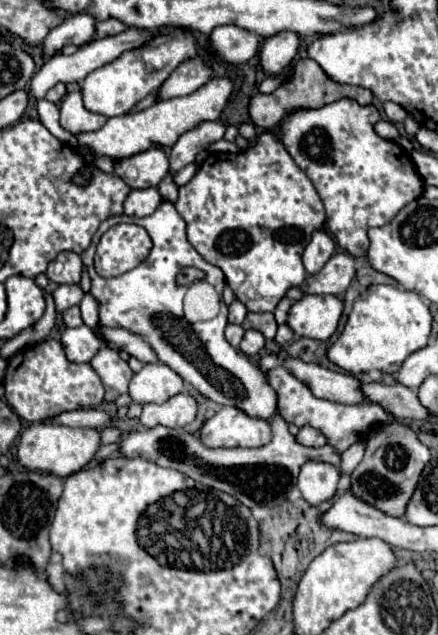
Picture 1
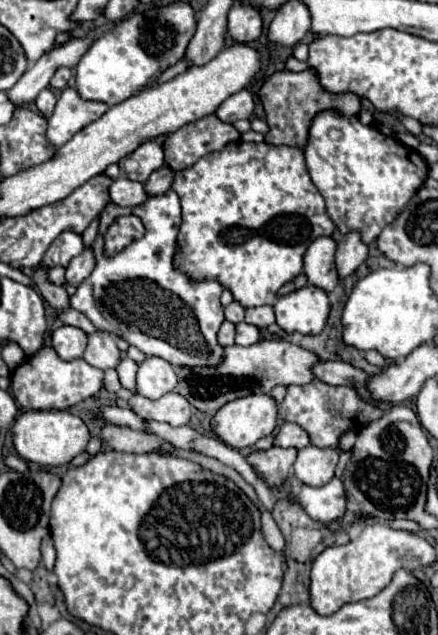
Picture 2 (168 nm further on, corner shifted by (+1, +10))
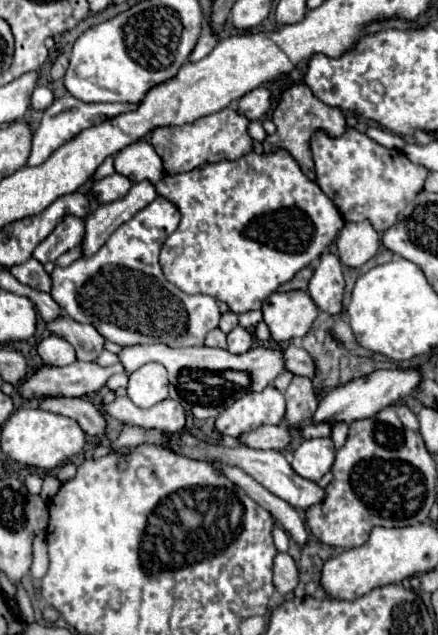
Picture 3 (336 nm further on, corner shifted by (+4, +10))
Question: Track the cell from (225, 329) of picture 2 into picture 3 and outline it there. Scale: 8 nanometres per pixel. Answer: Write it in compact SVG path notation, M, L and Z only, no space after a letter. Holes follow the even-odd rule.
M212 330L206 340L204 340L204 346L212 346L212 348L226 348L226 334L222 330Z

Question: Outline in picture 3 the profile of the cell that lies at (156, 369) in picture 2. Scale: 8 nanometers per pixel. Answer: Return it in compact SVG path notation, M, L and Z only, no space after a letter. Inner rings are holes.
M144 364L130 374L128 384L130 400L140 408L150 408L168 398L168 378L162 364Z

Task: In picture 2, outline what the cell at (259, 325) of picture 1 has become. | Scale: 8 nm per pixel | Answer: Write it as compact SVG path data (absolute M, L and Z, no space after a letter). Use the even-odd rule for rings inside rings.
M257 306L257 308L247 308L245 310L245 322L257 326L257 328L267 328L269 324L275 322L275 312L273 306Z

